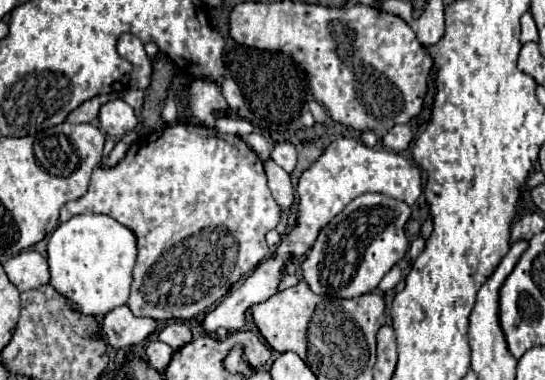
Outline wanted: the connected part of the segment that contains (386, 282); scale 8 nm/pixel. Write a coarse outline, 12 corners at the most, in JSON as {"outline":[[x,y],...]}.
{"outline":[[393,265],[381,279],[379,291],[389,291],[401,281],[401,267]]}

